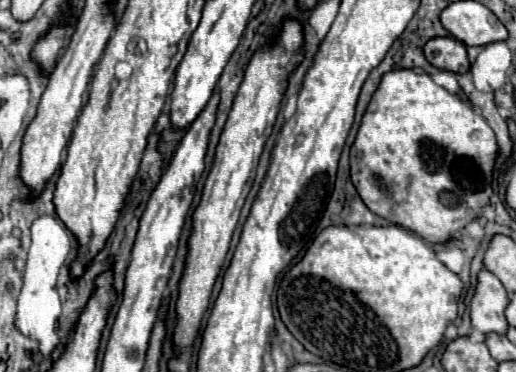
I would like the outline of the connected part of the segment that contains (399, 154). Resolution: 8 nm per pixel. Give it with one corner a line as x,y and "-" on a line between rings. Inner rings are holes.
390,70
388,74
384,74
378,90
374,92
366,112
364,112
364,118
362,118
362,124
360,124
360,130
358,130
358,136
352,144
352,150
350,150
350,174
352,174
352,182
360,194
360,198
364,200
364,204
378,216
402,226
404,230
410,230
418,236
422,236
424,240
432,242
432,244
446,244
454,238
456,232
464,230
466,224
470,224
472,220
480,218
480,212
482,208
490,202
490,196
492,196
492,172
494,172
494,160
498,156
500,148
498,148
498,142
496,142
496,136
492,132
492,128
488,126
488,122
472,108
468,106
466,102
462,102
462,98
458,98
456,94
450,94
448,90
444,90
442,86
434,84
434,80
420,72
420,70

